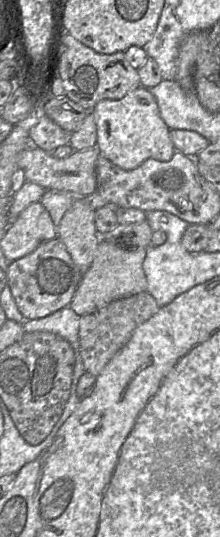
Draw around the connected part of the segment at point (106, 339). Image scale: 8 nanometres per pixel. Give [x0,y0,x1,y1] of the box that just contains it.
[79,291,160,376]

